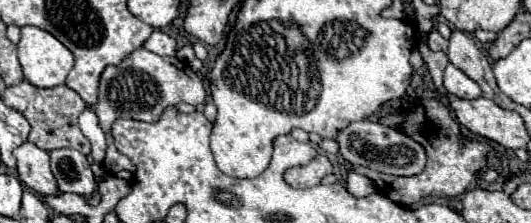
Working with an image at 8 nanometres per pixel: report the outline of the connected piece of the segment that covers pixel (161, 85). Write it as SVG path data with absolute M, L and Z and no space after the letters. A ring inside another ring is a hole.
M138 48L128 58L124 58L120 66L108 66L102 72L100 94L98 94L98 104L96 104L100 128L106 132L106 140L108 140L108 152L104 158L106 172L110 174L116 174L120 170L136 172L134 162L128 156L120 154L114 146L114 138L110 134L110 126L114 120L132 118L132 120L156 122L160 120L162 112L168 106L176 106L180 102L198 106L198 104L204 104L204 100L206 100L206 90L202 86L202 80L188 66L180 66L176 58L158 56L146 48Z

